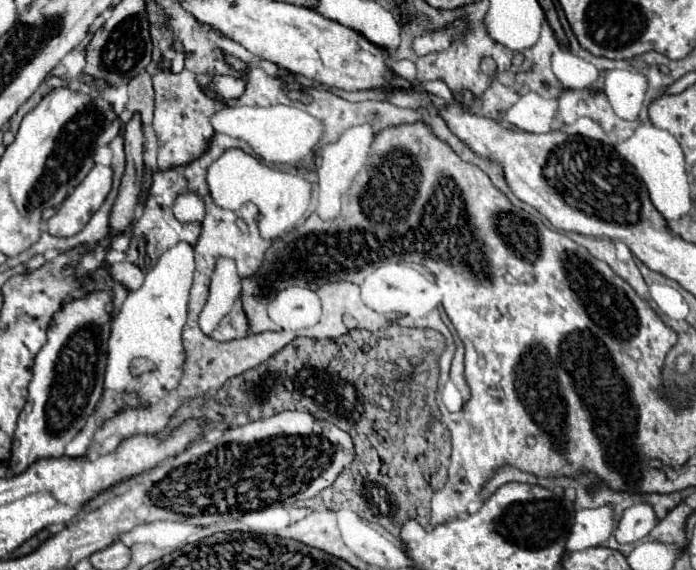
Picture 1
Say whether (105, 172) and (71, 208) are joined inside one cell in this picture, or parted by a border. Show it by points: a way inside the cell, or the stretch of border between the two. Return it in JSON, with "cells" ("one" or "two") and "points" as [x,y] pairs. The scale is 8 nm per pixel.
{"cells":"one","points":[[87,189]]}

